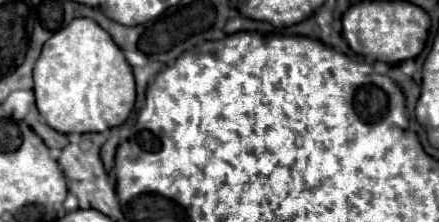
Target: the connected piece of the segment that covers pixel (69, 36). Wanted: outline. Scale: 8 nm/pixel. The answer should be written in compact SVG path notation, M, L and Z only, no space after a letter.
M74 18L44 44L34 66L34 94L42 120L62 134L104 132L120 126L136 100L130 64L110 34L90 18Z

